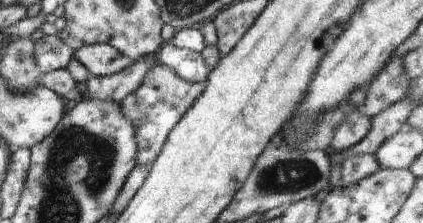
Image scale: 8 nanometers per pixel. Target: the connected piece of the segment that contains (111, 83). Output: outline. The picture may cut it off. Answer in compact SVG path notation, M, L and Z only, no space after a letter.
M156 55L140 57L123 71L109 77L90 76L86 81L87 91L83 94L83 99L120 105L127 94L133 93L141 85L149 68L157 62Z

